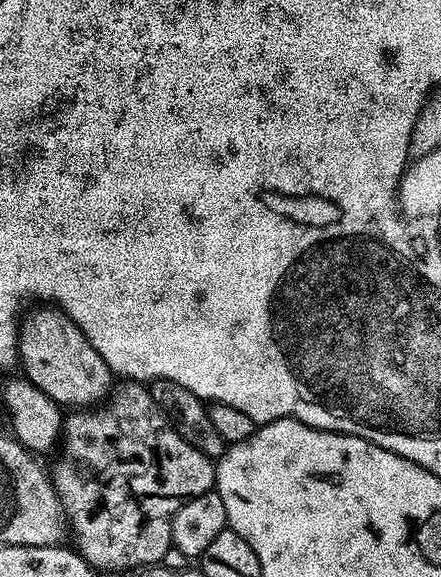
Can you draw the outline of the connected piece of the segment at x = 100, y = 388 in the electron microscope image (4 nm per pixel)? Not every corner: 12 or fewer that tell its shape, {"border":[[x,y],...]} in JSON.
{"border":[[60,310],[20,328],[24,376],[62,407],[100,406],[114,373]]}

